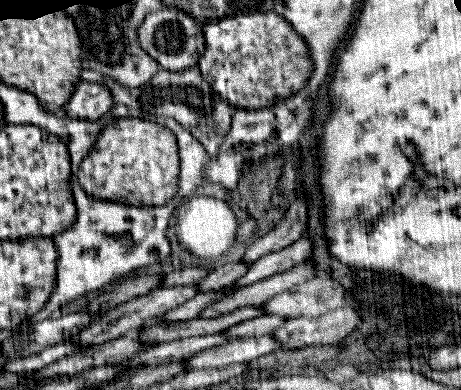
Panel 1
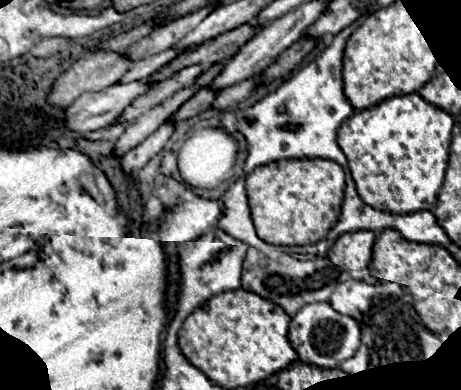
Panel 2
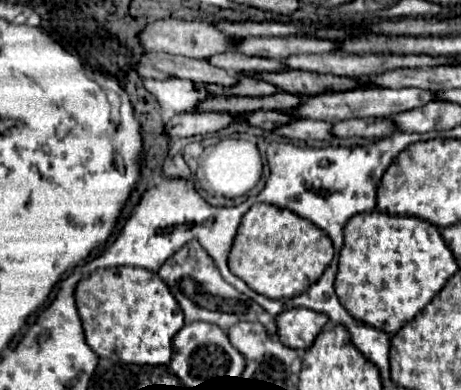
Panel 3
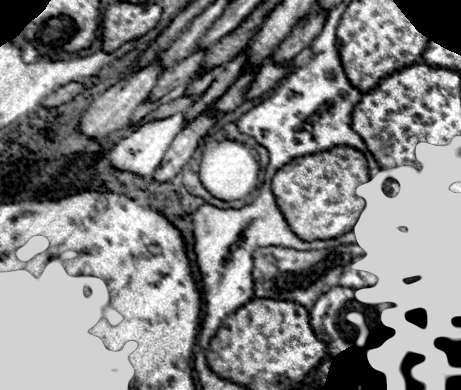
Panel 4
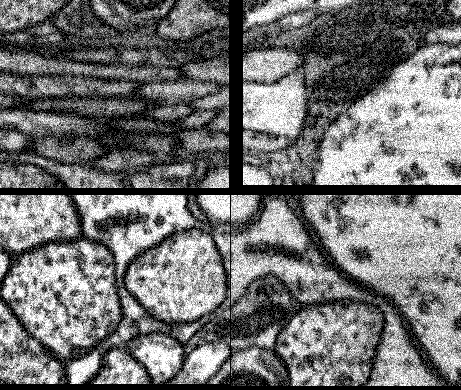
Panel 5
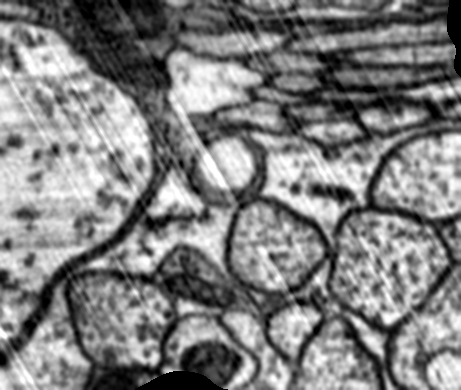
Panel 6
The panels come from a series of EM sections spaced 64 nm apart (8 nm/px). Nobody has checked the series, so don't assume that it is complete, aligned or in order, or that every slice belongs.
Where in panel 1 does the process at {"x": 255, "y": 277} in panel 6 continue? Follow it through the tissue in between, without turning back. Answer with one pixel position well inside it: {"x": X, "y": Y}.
{"x": 135, "y": 161}

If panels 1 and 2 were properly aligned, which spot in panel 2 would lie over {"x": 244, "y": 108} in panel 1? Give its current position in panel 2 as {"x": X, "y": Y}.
{"x": 235, "y": 289}

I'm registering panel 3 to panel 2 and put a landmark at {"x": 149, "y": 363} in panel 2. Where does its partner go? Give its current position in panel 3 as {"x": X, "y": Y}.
{"x": 41, "y": 288}

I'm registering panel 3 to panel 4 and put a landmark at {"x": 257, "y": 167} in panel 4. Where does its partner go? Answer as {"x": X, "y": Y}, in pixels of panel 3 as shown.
{"x": 253, "y": 186}

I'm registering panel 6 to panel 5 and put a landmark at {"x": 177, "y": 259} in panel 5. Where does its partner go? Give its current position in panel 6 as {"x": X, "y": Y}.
{"x": 272, "y": 230}

